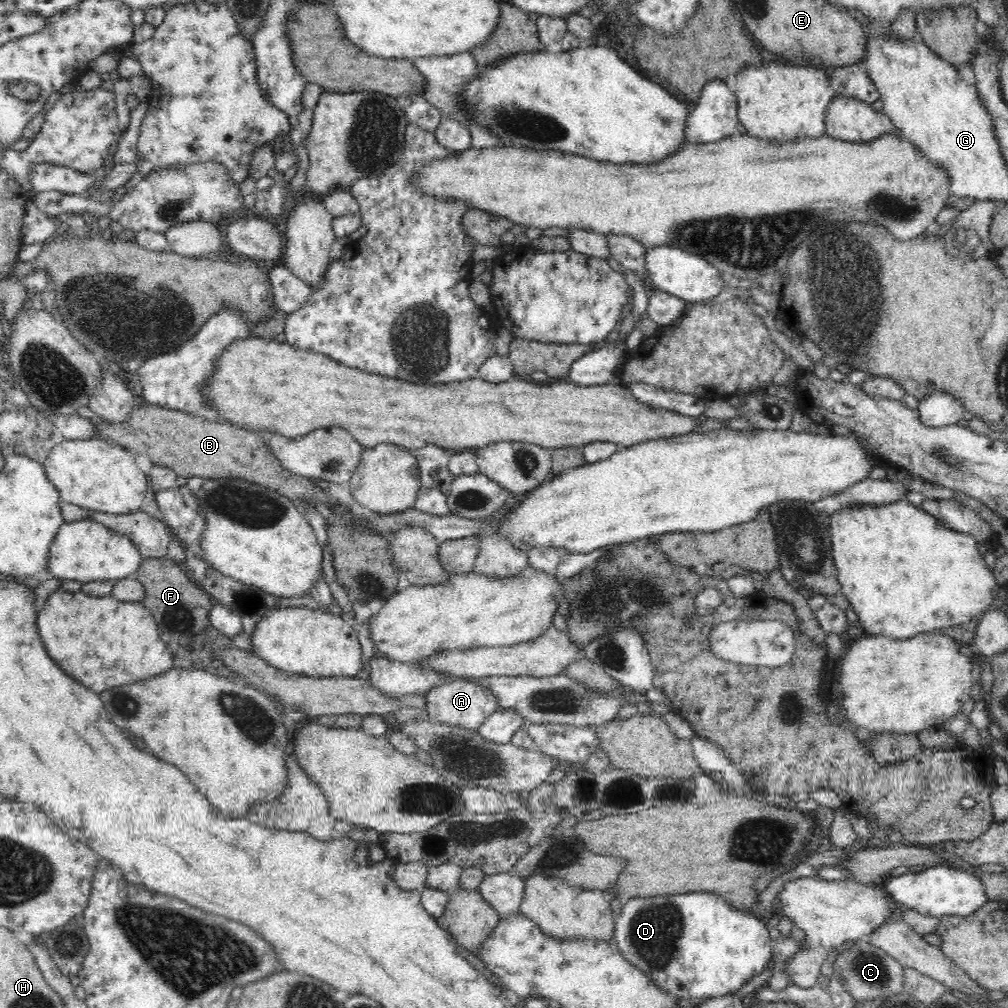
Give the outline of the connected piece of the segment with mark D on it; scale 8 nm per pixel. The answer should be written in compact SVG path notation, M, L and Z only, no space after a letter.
M717 892L632 898L624 904L615 920L613 937L616 939L616 948L624 953L630 963L646 971L648 977L658 981L662 988L678 995L681 1000L716 998L742 988L768 966L774 944L767 924L757 913L734 907Z

